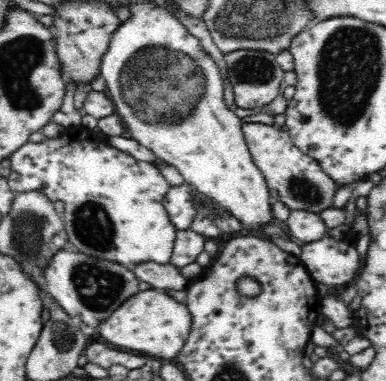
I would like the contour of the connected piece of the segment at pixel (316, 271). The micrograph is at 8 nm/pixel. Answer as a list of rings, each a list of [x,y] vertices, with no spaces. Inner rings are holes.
[[[350,231],[339,241],[325,234],[323,239],[319,241],[301,245],[302,251],[299,258],[315,282],[324,283],[327,286],[335,285],[338,290],[342,285],[345,287],[355,283],[355,279],[361,270],[363,260],[361,261],[357,252],[357,240],[358,237],[353,231]]]

